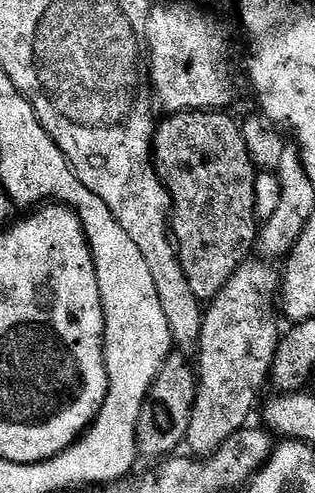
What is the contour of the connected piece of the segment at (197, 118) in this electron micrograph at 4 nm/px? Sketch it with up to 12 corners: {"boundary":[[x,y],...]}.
{"boundary":[[219,109],[158,124],[153,166],[189,289],[257,247],[257,168]]}

